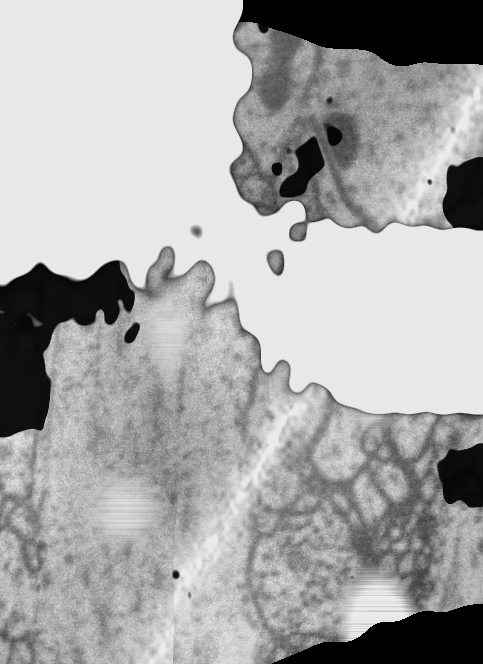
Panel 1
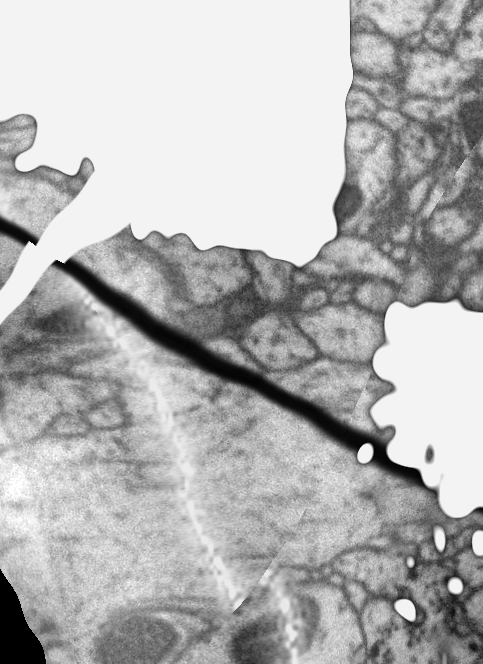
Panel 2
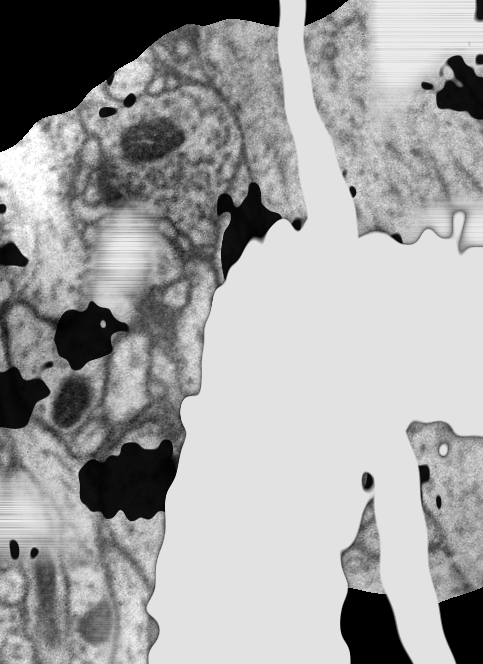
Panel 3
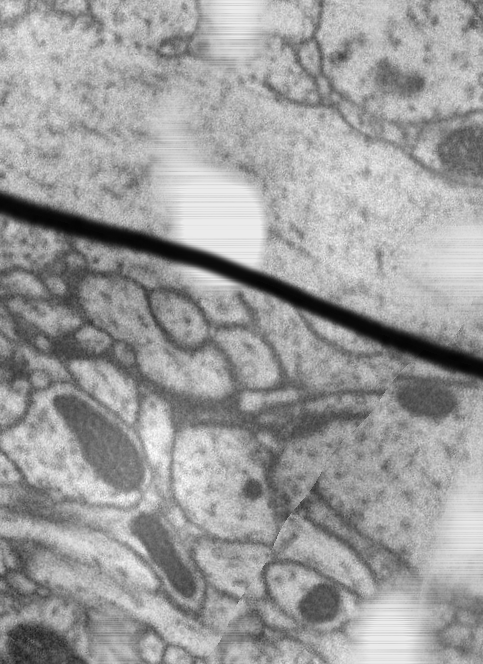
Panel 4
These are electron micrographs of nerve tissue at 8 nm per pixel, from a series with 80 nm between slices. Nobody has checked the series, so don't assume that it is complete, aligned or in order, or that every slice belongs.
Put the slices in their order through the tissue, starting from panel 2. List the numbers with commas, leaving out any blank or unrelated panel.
2, 4, 1, 3

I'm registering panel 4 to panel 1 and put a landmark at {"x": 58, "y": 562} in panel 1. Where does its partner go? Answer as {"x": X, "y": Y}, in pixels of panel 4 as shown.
{"x": 151, "y": 76}

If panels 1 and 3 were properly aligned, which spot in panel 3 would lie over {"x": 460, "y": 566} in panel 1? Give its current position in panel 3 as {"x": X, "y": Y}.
{"x": 38, "y": 214}

